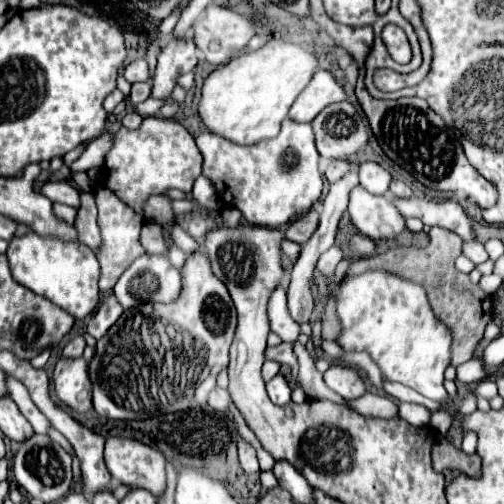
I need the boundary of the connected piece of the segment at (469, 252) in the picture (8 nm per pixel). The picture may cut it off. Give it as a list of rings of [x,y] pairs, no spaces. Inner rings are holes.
[[[465,244],[463,254],[469,256],[475,264],[481,264],[481,262],[487,260],[487,252],[481,248],[481,244]]]

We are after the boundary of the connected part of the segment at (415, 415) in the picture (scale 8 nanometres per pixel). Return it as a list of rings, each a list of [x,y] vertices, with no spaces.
[[[399,404],[399,416],[413,426],[427,426],[431,412],[419,404]]]

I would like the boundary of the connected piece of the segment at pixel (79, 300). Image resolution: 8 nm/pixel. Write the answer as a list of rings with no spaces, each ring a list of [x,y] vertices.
[[[31,232],[25,234],[23,238],[13,238],[9,242],[7,258],[11,274],[19,284],[61,306],[65,312],[75,316],[75,320],[83,320],[95,310],[99,302],[99,288],[97,288],[99,262],[91,248],[78,242],[42,238]]]

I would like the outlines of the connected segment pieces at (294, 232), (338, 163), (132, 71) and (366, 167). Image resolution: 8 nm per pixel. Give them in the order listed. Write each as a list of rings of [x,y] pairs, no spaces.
[[[309,210],[305,216],[301,216],[299,220],[295,220],[295,222],[289,224],[289,228],[285,232],[287,240],[297,242],[297,244],[307,242],[311,238],[311,234],[315,232],[317,222],[319,222],[319,214],[315,210]]]
[[[333,160],[327,168],[325,168],[325,178],[329,180],[329,184],[335,184],[337,180],[341,180],[347,172],[349,172],[349,164],[343,160]]]
[[[141,58],[141,60],[135,60],[131,64],[125,66],[125,72],[123,72],[125,80],[127,82],[145,82],[147,76],[149,76],[149,68],[147,68],[147,62]]]
[[[365,162],[359,168],[359,184],[371,194],[387,194],[391,184],[391,174],[375,162]]]

